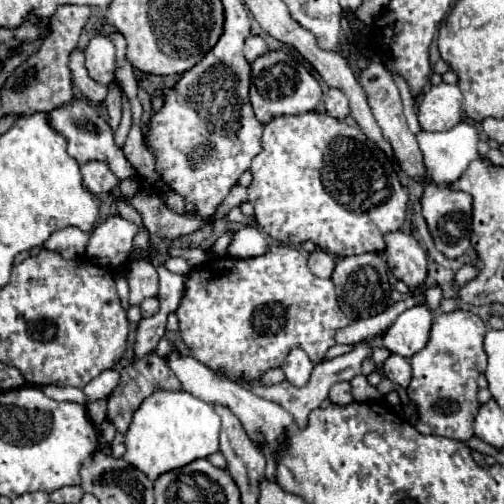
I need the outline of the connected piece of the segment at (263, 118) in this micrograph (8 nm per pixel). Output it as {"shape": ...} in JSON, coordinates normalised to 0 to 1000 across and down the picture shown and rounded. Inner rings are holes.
{"shape":[[[536,101],[500,125],[500,165],[496,165],[496,204],[504,212],[508,236],[528,248],[556,228],[595,228],[623,220],[639,196],[639,177],[631,161],[611,145],[611,137],[563,101]]]}

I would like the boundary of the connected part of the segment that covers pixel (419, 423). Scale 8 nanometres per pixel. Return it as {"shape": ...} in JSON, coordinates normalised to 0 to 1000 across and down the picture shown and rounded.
{"shape":[[[905,613],[897,621],[869,621],[857,641],[849,685],[813,708],[817,756],[810,788],[825,804],[825,831],[817,847],[837,863],[869,863],[905,875],[929,875],[940,863],[940,831],[948,819],[948,744],[964,732],[960,665],[964,641],[937,617]]]}

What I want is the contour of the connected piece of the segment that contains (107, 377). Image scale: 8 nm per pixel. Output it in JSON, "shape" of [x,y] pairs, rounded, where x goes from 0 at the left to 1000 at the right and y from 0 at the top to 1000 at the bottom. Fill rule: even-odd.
{"shape":[[[206,736],[202,744],[194,744],[190,752],[183,752],[171,768],[167,780],[175,788],[175,796],[190,796],[190,792],[214,792],[214,784],[226,776],[226,760],[230,760],[230,736]]]}

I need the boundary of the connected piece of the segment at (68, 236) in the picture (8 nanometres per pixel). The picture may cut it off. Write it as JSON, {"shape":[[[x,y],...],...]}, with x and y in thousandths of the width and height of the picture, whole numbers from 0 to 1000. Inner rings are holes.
{"shape":[[[131,450],[131,454],[107,458],[99,466],[99,474],[87,482],[87,490],[115,498],[131,514],[151,514],[171,502],[171,482],[179,478],[179,466],[183,466],[183,458]]]}

